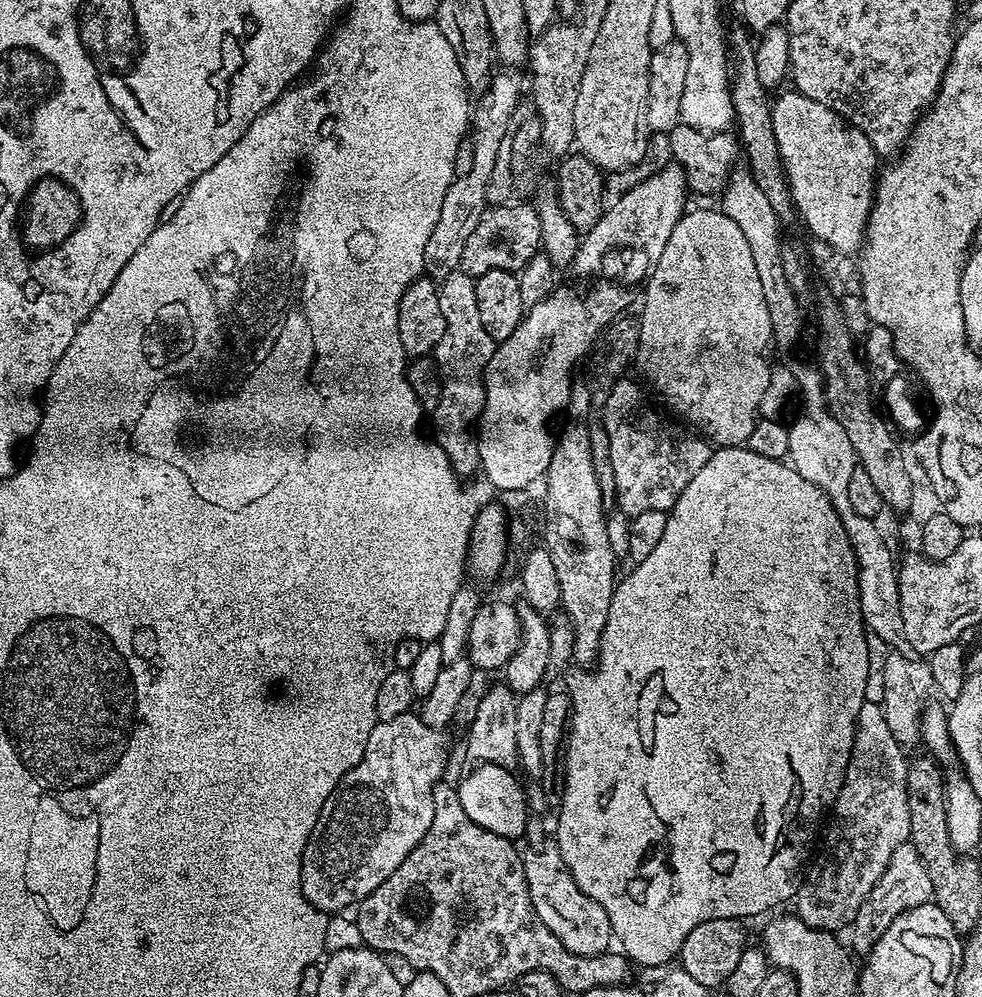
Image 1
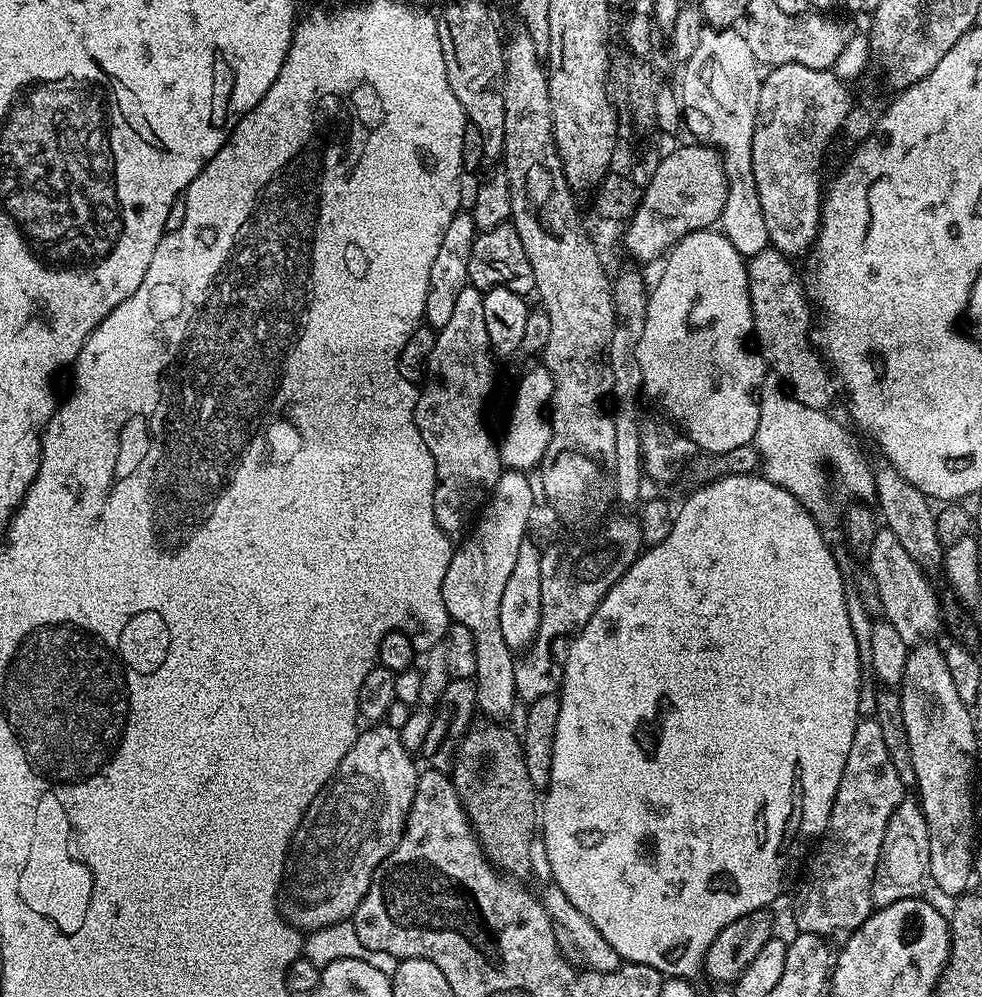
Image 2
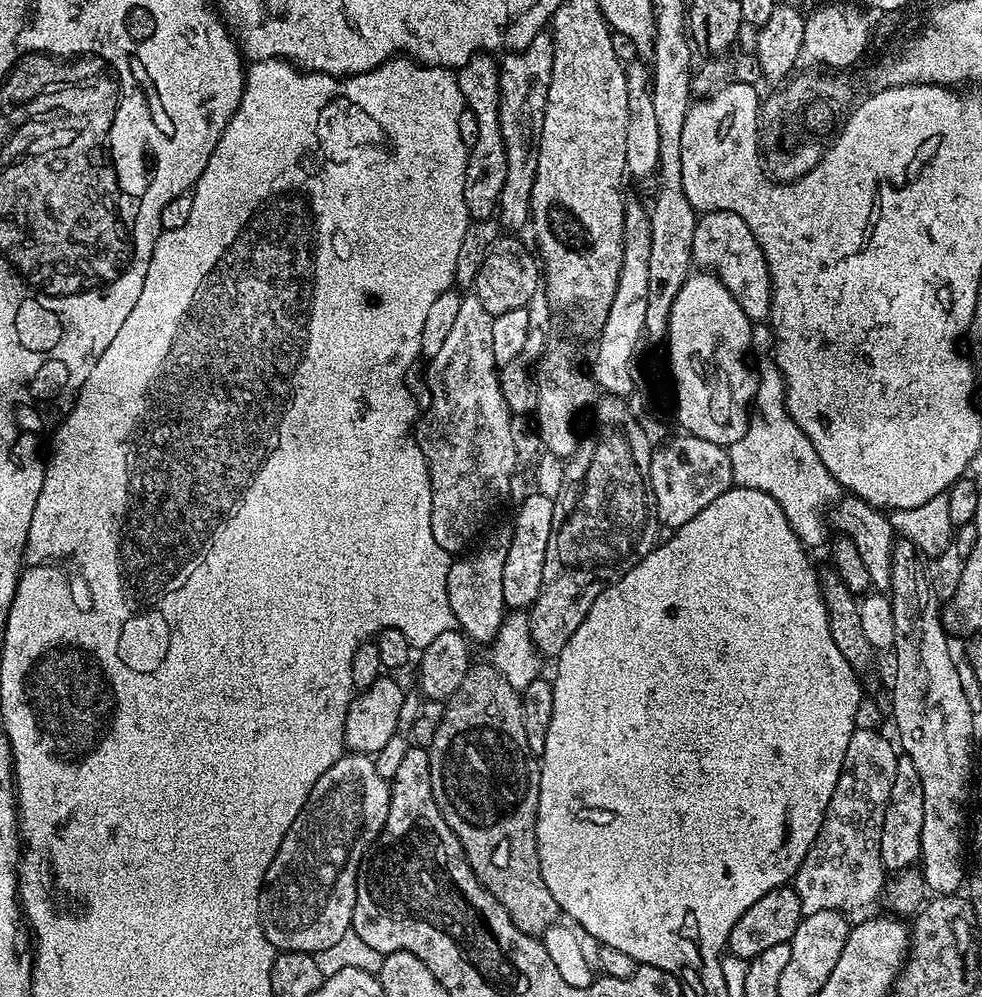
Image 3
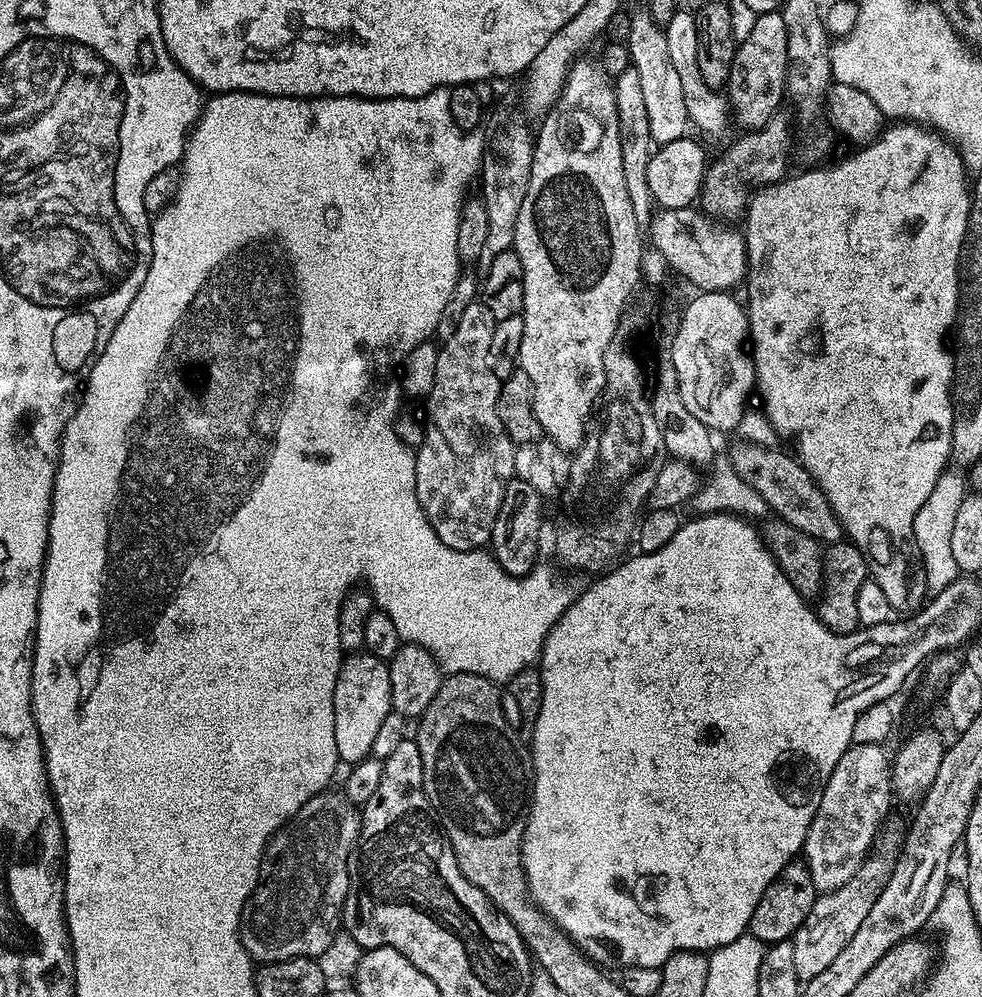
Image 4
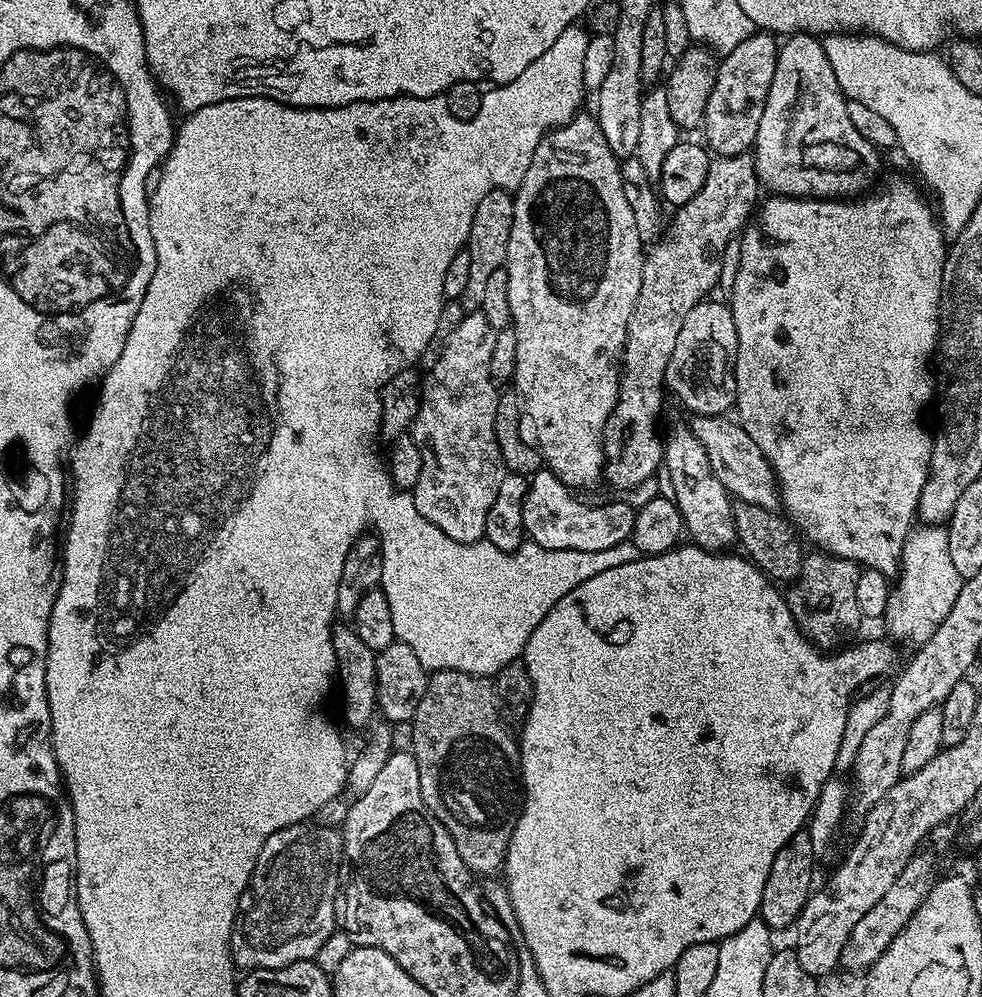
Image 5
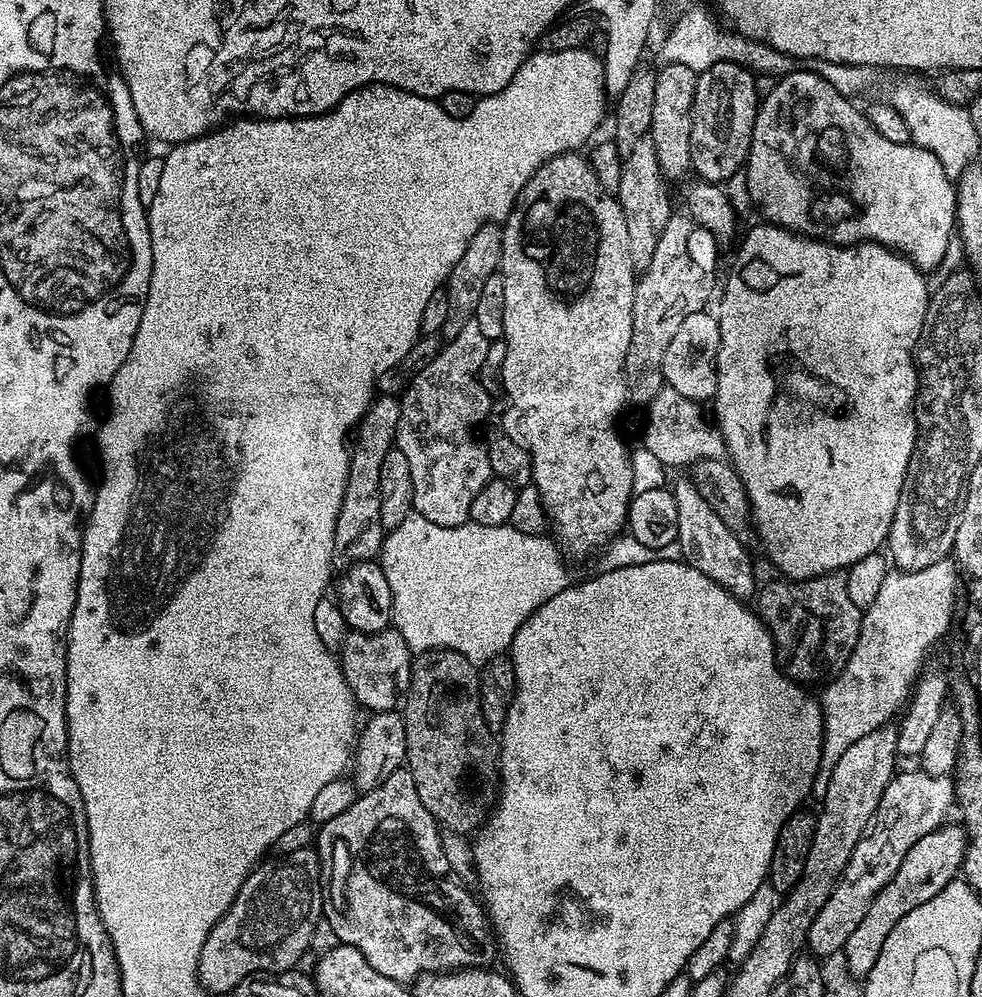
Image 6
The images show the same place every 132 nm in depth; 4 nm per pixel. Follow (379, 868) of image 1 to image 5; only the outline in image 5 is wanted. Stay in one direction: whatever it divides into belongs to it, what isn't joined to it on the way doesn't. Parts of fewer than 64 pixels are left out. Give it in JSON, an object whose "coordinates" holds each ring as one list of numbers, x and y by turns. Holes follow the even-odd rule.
{"coordinates":[[305,822,270,834,232,927,233,965,251,970,315,960,322,944,337,931,341,888,342,836,337,829]]}

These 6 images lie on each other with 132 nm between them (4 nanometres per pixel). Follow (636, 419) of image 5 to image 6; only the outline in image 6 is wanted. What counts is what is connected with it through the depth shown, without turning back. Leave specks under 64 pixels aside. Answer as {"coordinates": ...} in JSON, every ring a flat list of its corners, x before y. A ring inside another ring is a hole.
{"coordinates":[[674,214,669,218,666,230,660,232,658,246,654,246,650,266,643,269,636,281,632,337,630,350,624,359,624,375,633,405,647,406,654,394,665,387,662,358,666,354,666,346,670,346,678,326,682,326,690,314,703,312,709,307,708,299,715,288,717,291,716,260,712,256,704,256,714,245,714,239,709,231,692,232,692,228,694,220,687,214]]}

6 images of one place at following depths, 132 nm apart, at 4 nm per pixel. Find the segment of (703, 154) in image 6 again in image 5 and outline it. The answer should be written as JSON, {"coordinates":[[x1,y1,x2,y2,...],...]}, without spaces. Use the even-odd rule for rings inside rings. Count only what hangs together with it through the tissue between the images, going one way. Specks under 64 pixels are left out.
{"coordinates":[[760,30,719,61,702,125,702,133,708,139,707,147,716,156,737,156,755,145,758,122,762,122,762,110,766,110,766,98,770,94,770,82,774,82,777,51,777,37]]}

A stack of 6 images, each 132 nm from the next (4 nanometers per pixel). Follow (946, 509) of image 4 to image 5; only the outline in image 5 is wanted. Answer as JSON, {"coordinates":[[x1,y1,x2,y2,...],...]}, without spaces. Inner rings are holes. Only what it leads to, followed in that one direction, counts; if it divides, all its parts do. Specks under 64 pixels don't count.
{"coordinates":[[938,524,913,527,900,555,898,579,888,593,888,605,882,617,883,623,888,623,887,635,896,642,909,640,912,646,926,643,946,614,950,614,950,606,958,599,964,581,965,577,954,570,950,559,947,527]]}

